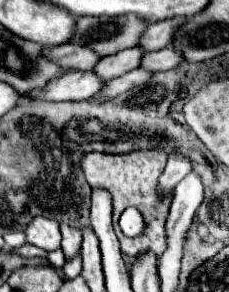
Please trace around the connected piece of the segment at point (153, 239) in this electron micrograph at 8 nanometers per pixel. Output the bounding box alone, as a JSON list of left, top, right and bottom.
[82,149,172,257]

